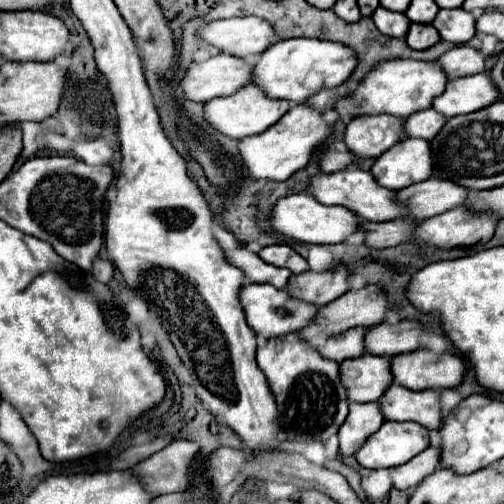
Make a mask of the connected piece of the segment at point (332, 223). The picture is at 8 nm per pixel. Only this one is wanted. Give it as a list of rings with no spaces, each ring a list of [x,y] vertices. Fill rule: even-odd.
[[[296,193],[282,197],[272,211],[272,227],[286,237],[292,237],[302,243],[342,243],[348,235],[358,231],[358,215],[342,205],[322,205],[310,193]],[[312,239],[340,239],[340,241],[312,241]]]

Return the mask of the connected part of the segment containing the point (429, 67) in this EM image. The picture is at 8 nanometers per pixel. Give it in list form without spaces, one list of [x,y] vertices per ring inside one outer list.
[[[414,59],[382,61],[380,67],[376,67],[364,77],[364,81],[358,85],[358,89],[352,95],[338,99],[334,109],[338,113],[346,111],[352,117],[372,115],[372,113],[390,113],[398,117],[408,117],[416,111],[428,109],[434,97],[442,95],[442,91],[446,89],[446,83],[448,83],[446,73],[440,69],[438,61],[432,61],[432,63],[422,63]]]

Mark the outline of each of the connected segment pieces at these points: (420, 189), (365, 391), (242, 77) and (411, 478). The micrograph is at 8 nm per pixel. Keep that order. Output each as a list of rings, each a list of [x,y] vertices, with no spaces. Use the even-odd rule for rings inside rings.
[[[430,177],[398,191],[398,199],[410,207],[410,217],[422,221],[464,205],[468,191],[466,187],[458,187],[458,183],[446,183],[446,179]]]
[[[362,355],[356,359],[348,359],[340,363],[340,379],[348,389],[348,399],[356,403],[378,401],[382,391],[390,387],[390,363],[386,357],[378,355]]]
[[[220,53],[202,63],[192,63],[180,87],[186,93],[186,99],[200,103],[214,97],[226,97],[250,83],[252,65],[252,61]]]
[[[428,447],[408,463],[392,469],[392,485],[396,489],[412,489],[422,483],[422,479],[432,475],[440,463],[442,459],[438,459],[438,447]]]

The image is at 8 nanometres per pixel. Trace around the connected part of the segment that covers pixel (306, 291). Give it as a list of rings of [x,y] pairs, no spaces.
[[[338,265],[330,271],[304,271],[290,277],[286,291],[302,301],[326,305],[348,291],[350,269]]]

